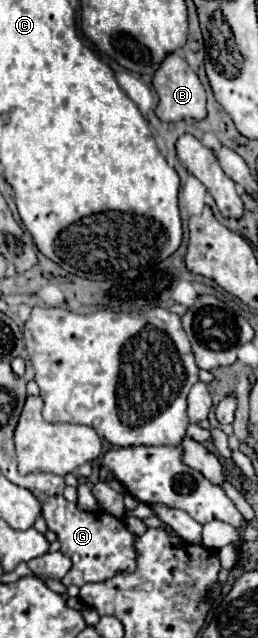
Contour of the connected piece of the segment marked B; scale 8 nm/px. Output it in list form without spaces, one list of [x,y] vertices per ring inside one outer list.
[[[172,53],[164,59],[164,65],[154,75],[154,89],[160,97],[160,103],[156,107],[156,115],[162,121],[182,121],[182,119],[204,119],[206,117],[206,91],[200,83],[198,75],[190,69],[184,57]]]

